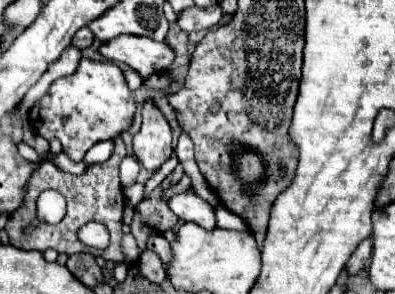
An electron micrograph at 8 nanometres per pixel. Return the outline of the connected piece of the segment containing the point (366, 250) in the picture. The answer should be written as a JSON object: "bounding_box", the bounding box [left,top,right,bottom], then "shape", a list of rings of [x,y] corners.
{"bounding_box":[346,238,372,276],"shape":[[[366,238],[366,240],[362,240],[362,242],[358,244],[356,252],[350,256],[350,260],[348,260],[348,264],[346,264],[348,276],[356,276],[360,270],[364,270],[366,262],[368,262],[368,258],[370,258],[370,252],[372,252],[372,240]]]}

